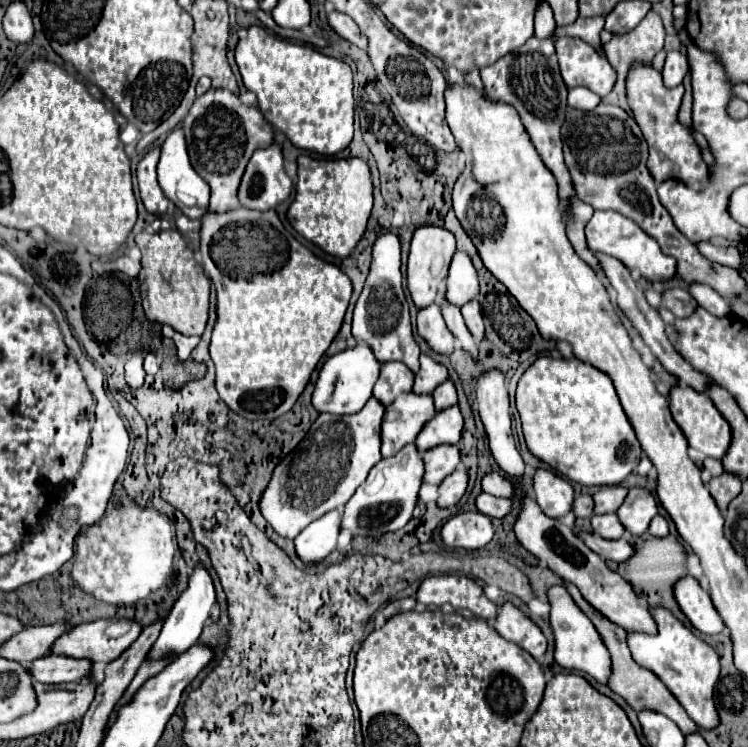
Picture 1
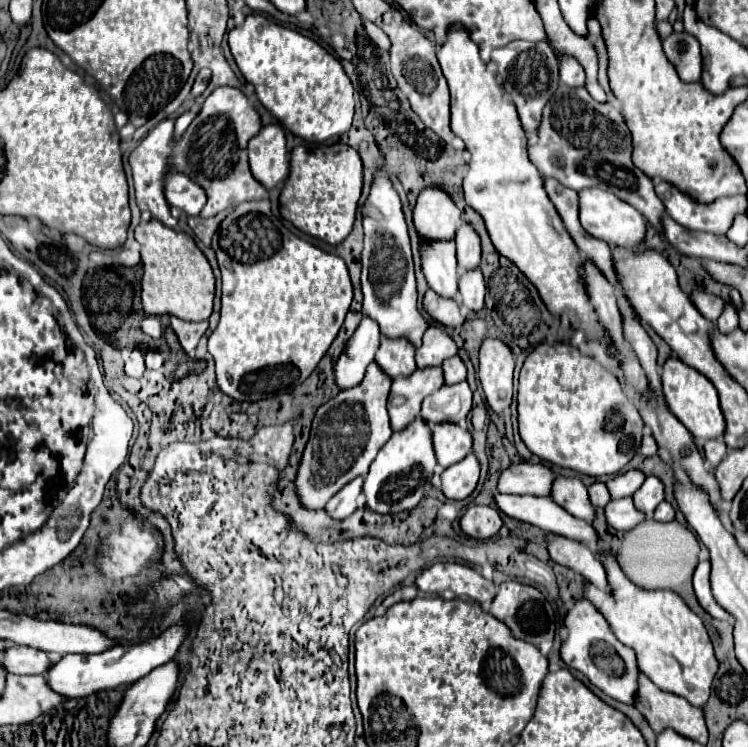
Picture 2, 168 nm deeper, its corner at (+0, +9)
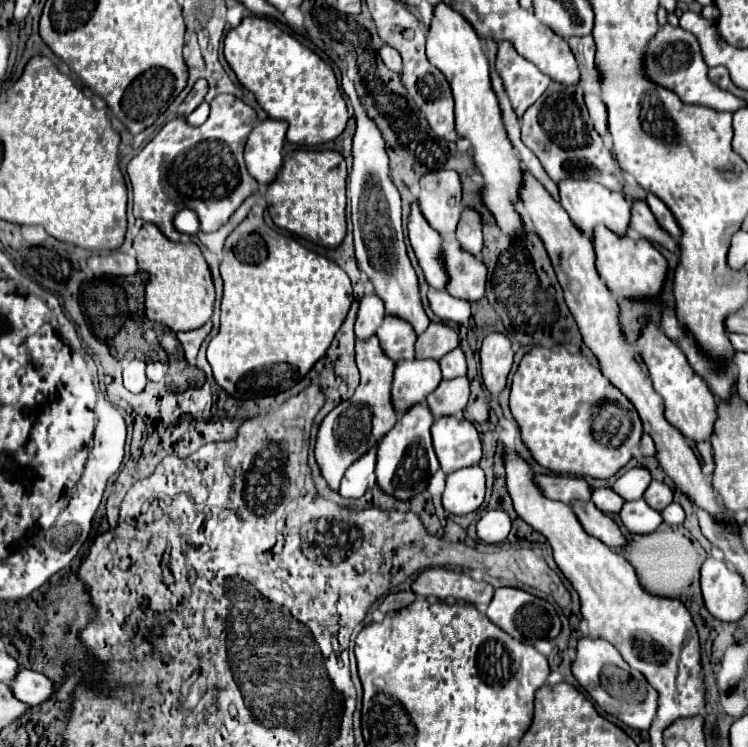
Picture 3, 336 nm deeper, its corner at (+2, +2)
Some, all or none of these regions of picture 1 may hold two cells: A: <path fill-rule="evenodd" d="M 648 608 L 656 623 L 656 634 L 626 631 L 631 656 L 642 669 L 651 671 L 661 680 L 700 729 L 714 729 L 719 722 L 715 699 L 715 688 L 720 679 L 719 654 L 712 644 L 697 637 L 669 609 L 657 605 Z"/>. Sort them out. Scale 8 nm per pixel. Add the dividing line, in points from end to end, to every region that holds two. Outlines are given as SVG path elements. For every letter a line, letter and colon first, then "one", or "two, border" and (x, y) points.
A: one

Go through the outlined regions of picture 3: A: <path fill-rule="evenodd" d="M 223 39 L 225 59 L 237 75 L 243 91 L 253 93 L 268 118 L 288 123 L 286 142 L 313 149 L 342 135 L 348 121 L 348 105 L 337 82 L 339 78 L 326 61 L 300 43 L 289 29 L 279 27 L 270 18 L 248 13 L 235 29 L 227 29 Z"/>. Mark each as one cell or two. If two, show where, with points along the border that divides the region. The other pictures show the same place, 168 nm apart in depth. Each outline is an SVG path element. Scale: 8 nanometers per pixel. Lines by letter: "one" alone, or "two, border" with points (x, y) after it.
A: one

